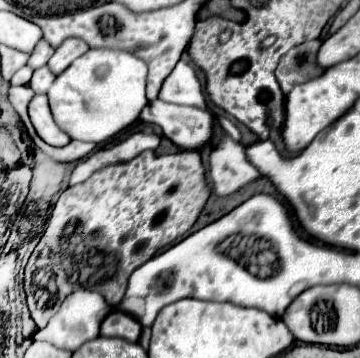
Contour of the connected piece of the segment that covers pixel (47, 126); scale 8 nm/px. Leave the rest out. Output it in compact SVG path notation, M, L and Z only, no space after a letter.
M35 95L31 105L29 105L29 117L31 117L31 123L35 127L35 131L39 133L39 137L53 145L53 147L63 147L67 145L71 139L67 137L67 133L63 133L57 123L53 121L51 117L51 111L49 111L49 103L47 103L47 95Z

